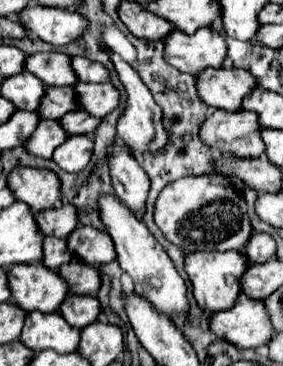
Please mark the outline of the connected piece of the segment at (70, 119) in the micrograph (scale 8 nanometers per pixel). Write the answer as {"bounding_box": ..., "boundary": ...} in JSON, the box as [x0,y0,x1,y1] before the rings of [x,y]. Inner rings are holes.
{"bounding_box":[58,109,100,135],"boundary":[[[76,109],[76,111],[66,113],[58,121],[60,121],[62,129],[66,131],[66,135],[92,135],[94,129],[98,127],[100,119],[90,117],[88,113],[82,113],[82,109]]]}

